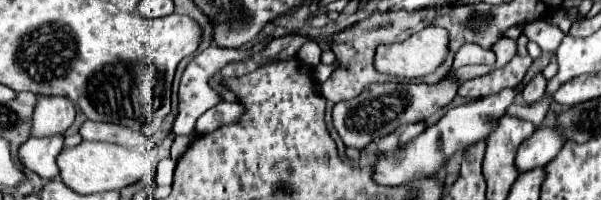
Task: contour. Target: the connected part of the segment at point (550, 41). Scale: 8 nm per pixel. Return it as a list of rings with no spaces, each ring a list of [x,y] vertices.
[[[534,21],[532,25],[526,25],[526,27],[522,29],[522,33],[524,33],[530,41],[536,41],[536,43],[544,49],[542,59],[540,59],[538,63],[534,63],[534,65],[530,67],[530,71],[526,73],[526,79],[524,79],[524,85],[526,85],[536,71],[542,71],[542,69],[550,63],[550,57],[552,57],[552,53],[554,53],[556,47],[558,47],[558,39],[562,39],[562,31],[560,31],[556,25],[550,25],[550,23],[546,23],[546,21]]]

